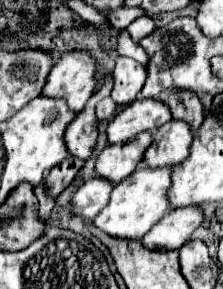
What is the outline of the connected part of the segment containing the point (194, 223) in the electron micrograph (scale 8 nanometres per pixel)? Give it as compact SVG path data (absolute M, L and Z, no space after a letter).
M187 205L169 211L153 229L141 239L149 249L179 249L187 243L193 231L203 223L203 209L199 205Z

